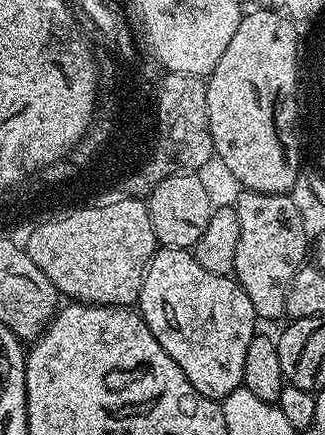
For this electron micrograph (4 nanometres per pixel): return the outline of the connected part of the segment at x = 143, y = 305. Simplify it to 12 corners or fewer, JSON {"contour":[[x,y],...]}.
{"contour":[[156,248],[138,312],[210,401],[243,384],[249,295]]}

